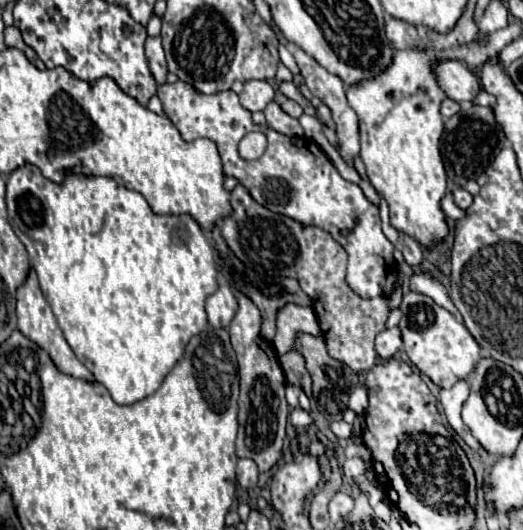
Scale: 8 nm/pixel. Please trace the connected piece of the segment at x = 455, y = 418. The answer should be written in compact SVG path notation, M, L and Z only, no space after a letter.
M459 379L451 389L441 389L441 395L439 395L439 401L445 409L445 417L449 421L449 425L461 435L461 439L473 447L473 449L481 449L479 441L473 437L471 429L463 423L461 419L461 407L465 403L465 397L469 397L469 383L465 379Z

